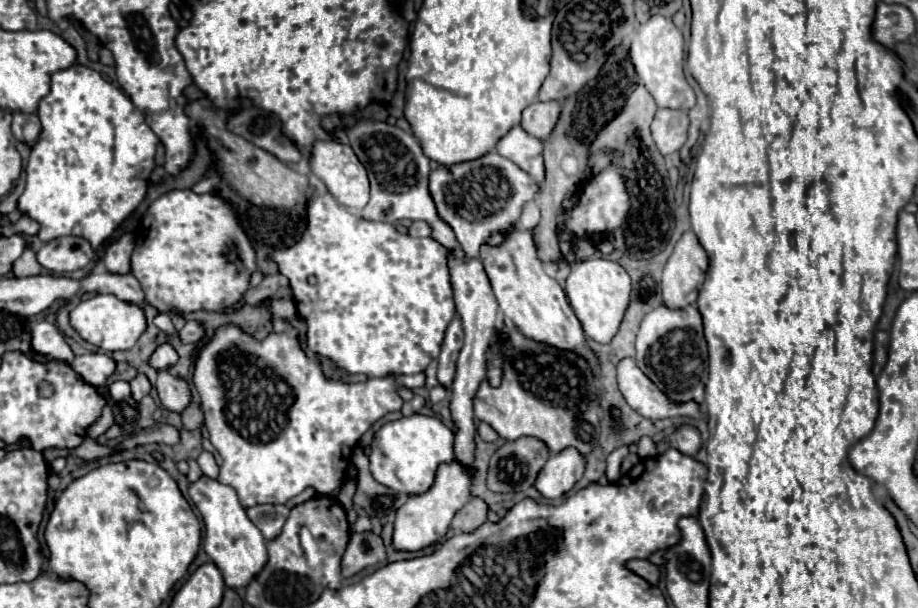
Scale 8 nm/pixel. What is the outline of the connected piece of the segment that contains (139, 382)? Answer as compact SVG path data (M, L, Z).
M139 373L139 375L131 381L131 391L133 391L133 397L135 397L137 401L141 401L143 395L147 395L147 393L151 391L151 381L147 379L147 375Z

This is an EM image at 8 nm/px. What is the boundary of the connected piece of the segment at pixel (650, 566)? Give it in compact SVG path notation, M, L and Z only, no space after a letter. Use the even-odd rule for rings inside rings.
M639 559L629 561L629 569L635 571L637 575L641 575L643 579L647 579L653 585L657 585L659 579L661 579L661 569L651 561L639 561Z

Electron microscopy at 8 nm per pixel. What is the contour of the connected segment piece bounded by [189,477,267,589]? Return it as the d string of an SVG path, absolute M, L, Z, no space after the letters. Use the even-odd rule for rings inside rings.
M203 477L189 487L189 497L197 505L205 523L205 537L203 537L205 553L219 567L227 587L231 589L247 587L251 583L251 577L255 577L255 573L259 573L259 569L263 569L263 565L267 563L267 549L265 549L265 537L251 523L245 509L239 505L235 489L215 479Z

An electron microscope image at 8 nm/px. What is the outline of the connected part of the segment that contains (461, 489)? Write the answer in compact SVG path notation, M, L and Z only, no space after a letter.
M451 461L451 465L439 465L435 473L435 481L427 493L411 495L403 507L397 511L393 547L401 551L419 551L431 543L437 543L441 533L447 533L453 515L469 501L471 485L475 483L475 467L459 465L459 461Z

